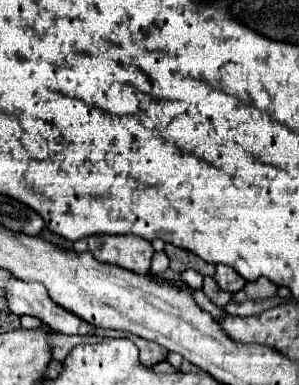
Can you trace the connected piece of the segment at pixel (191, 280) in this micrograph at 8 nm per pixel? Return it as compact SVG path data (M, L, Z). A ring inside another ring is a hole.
M184 271L184 273L180 273L180 277L182 277L182 281L188 285L188 287L192 287L192 289L200 289L202 287L202 275L198 275L196 271Z

